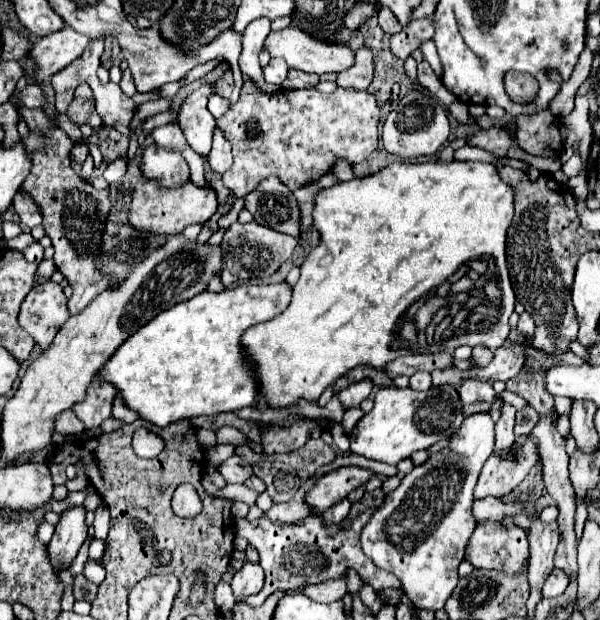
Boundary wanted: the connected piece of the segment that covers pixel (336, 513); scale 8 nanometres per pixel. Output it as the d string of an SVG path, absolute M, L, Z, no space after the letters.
M344 498L344 500L340 500L338 504L334 504L332 508L328 508L328 510L322 514L322 518L324 518L326 522L342 522L342 520L348 516L350 506L352 506L352 502L350 502L348 498Z

